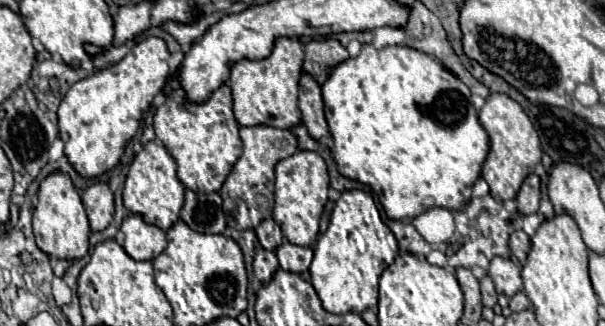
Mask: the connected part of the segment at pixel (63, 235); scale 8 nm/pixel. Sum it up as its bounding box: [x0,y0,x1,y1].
[32,172,90,258]

